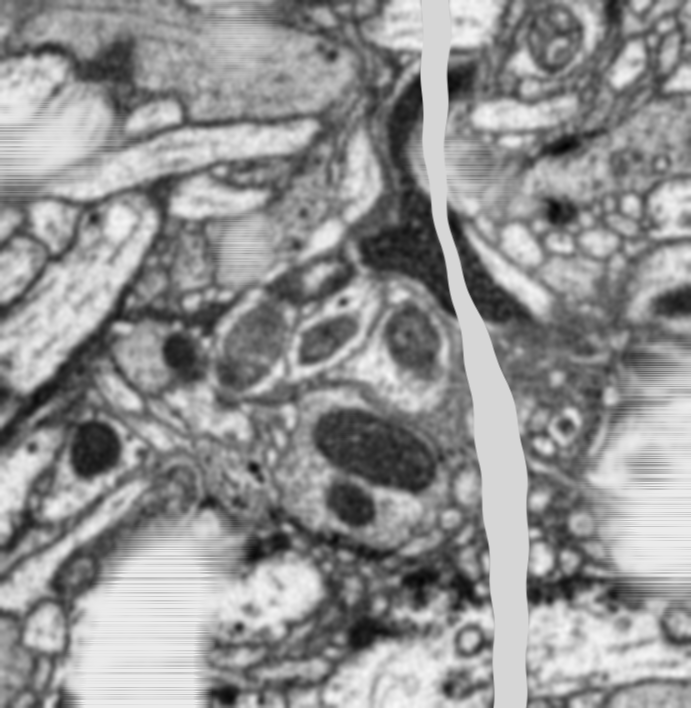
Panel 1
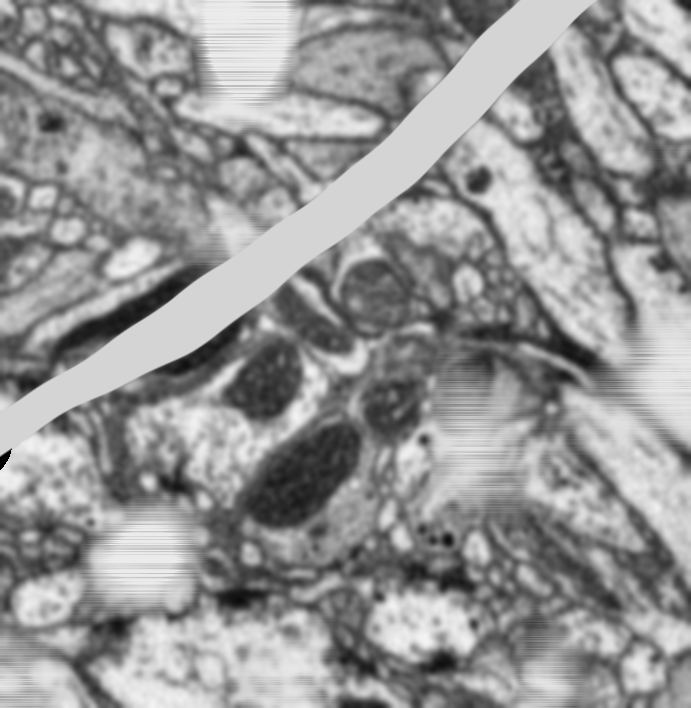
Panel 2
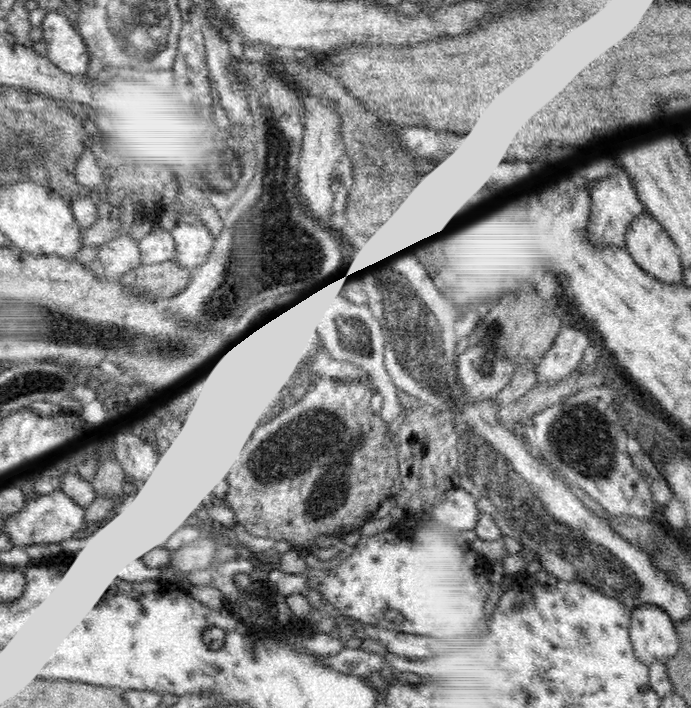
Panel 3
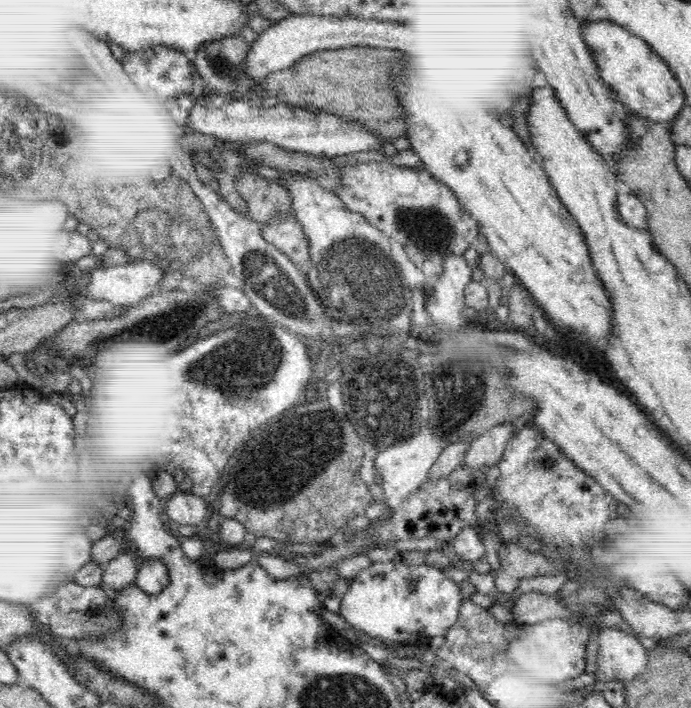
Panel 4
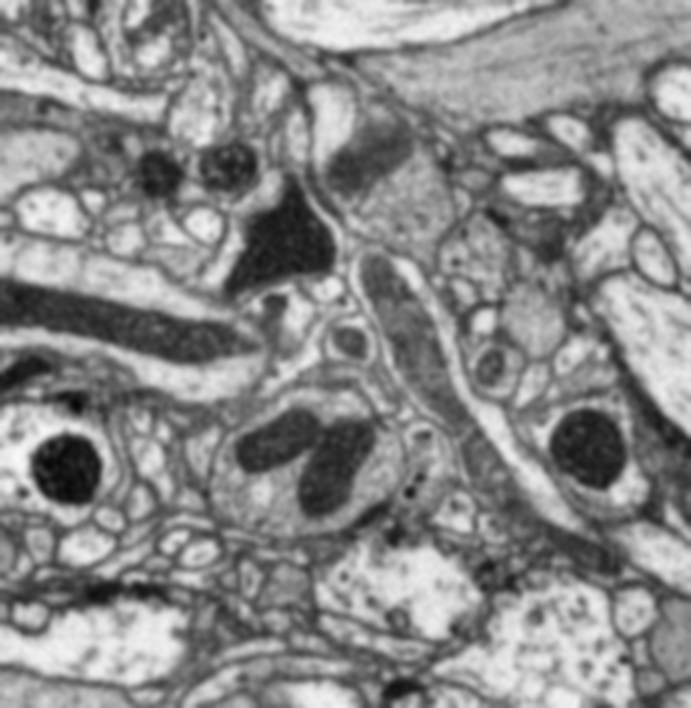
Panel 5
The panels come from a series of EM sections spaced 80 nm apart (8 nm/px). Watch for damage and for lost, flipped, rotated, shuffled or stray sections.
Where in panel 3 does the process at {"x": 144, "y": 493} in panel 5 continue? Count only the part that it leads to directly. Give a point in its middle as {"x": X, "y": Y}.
{"x": 108, "y": 483}

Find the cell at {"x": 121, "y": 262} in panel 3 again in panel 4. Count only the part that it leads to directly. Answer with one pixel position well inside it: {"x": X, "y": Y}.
{"x": 65, "y": 247}

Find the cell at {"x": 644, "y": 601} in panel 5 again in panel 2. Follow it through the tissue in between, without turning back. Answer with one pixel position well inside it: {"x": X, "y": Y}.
{"x": 643, "y": 671}

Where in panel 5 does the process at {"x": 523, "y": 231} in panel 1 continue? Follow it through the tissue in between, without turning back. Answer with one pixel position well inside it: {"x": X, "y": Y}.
{"x": 205, "y": 225}

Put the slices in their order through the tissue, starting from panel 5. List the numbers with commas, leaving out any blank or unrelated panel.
5, 3, 1, 2, 4

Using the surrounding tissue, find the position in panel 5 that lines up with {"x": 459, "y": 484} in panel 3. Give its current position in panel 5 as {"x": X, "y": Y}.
{"x": 461, "y": 494}

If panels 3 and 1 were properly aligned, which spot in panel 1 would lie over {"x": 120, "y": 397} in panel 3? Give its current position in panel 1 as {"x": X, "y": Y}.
{"x": 584, "y": 384}

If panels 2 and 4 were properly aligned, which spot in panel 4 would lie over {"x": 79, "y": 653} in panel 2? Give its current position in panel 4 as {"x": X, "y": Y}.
{"x": 56, "y": 625}

